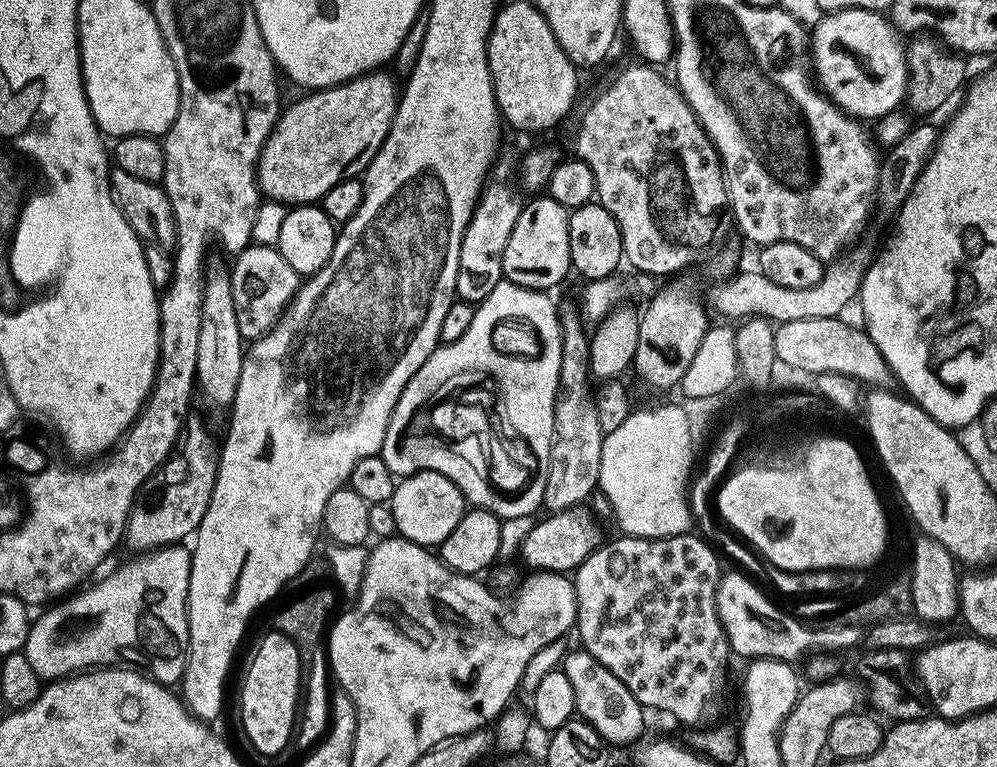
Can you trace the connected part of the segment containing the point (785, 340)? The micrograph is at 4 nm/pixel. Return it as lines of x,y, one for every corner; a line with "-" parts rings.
841,317
832,319
808,319
806,321
794,321
777,327
775,336
775,352
777,361
783,365
814,376
838,373
850,377
857,383
868,385
878,390
890,390
897,385
897,378
889,368
889,364
882,357
872,339
865,329
860,329
842,321

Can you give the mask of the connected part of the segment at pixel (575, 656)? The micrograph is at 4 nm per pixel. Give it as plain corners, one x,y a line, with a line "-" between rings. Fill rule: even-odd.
577,650
565,658
562,671
566,678
570,678
570,686
574,686
576,716
594,726
606,744
615,748
632,743
635,745
643,739
641,736
645,728
648,728
647,717
644,718
646,710
640,705
638,698
630,694
628,687
618,678
614,678
608,667
598,662
598,658
586,651

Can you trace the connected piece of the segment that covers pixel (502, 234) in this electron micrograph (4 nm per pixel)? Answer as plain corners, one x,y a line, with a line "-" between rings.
489,183
480,197
472,221
468,223
466,238
462,242
462,258
456,287
456,295
463,303
479,306
488,300
500,284
505,283
506,245
510,243
514,226
518,226
518,218
524,209
522,199
520,200
521,193
513,188
508,184

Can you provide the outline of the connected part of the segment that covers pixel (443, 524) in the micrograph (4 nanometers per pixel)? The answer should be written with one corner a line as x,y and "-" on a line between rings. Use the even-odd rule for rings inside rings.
419,472
416,476
401,479
390,506
394,510
394,518
398,518
399,535
429,550
439,549
446,538
458,530
458,522
462,522
464,513
470,508
458,485
437,472

